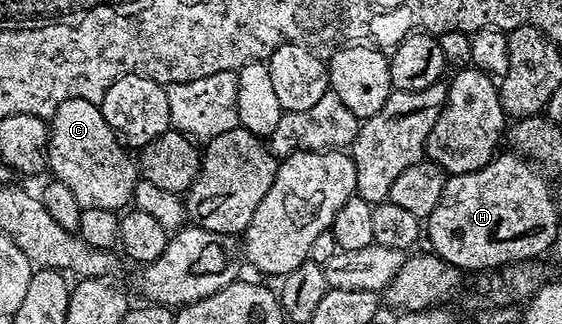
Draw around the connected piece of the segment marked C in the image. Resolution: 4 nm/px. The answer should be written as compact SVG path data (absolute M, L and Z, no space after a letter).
M70 98L56 108L56 113L50 118L48 133L48 167L47 171L55 179L70 186L74 198L78 198L81 208L101 208L102 210L124 210L129 207L132 191L138 179L138 164L130 157L129 149L125 147L116 135L106 118L102 118L100 105L86 102L86 98Z

